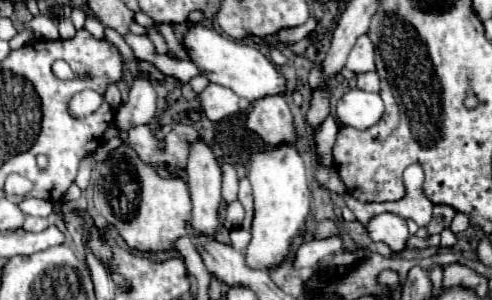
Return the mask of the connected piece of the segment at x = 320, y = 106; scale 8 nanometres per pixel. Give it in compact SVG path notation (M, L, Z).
M314 89L312 91L310 109L306 113L306 121L312 127L312 131L316 131L322 125L322 121L332 113L332 109L330 109L330 97L332 97L330 89L324 89L324 91Z

